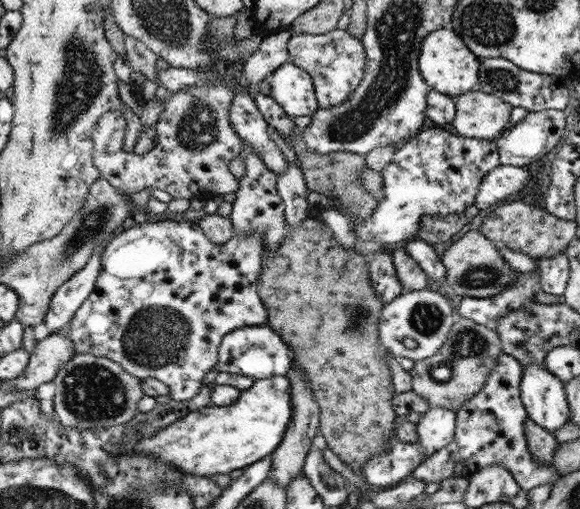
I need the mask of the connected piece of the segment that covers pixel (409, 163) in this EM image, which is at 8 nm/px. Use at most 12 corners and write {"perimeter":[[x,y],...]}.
{"perimeter":[[427,125],[384,168],[356,239],[417,238],[476,204],[493,139]]}

